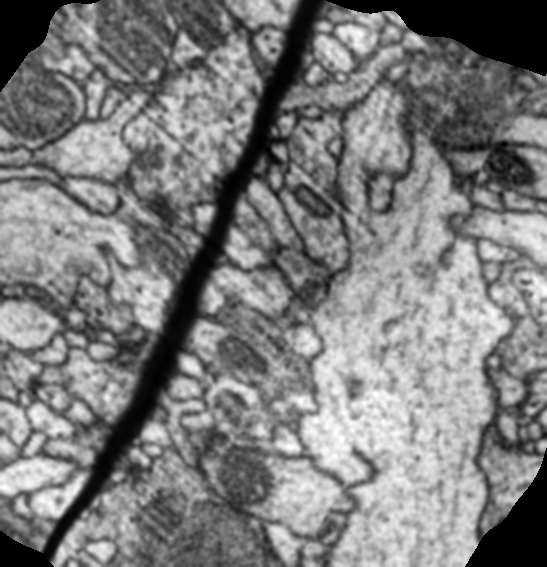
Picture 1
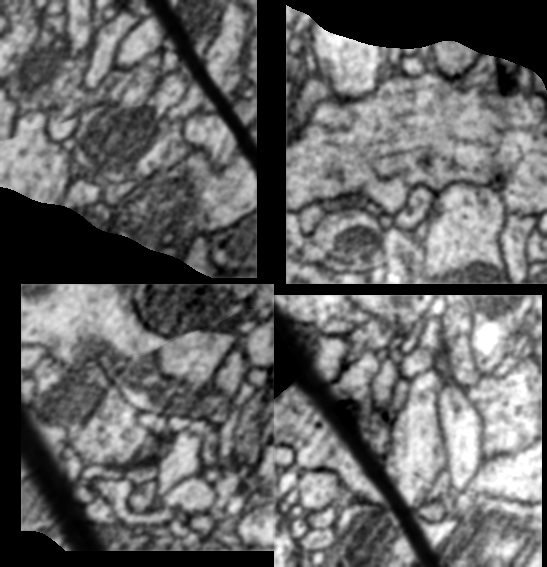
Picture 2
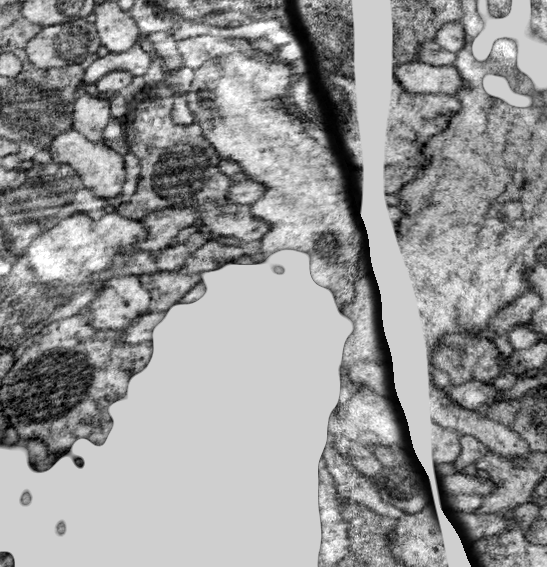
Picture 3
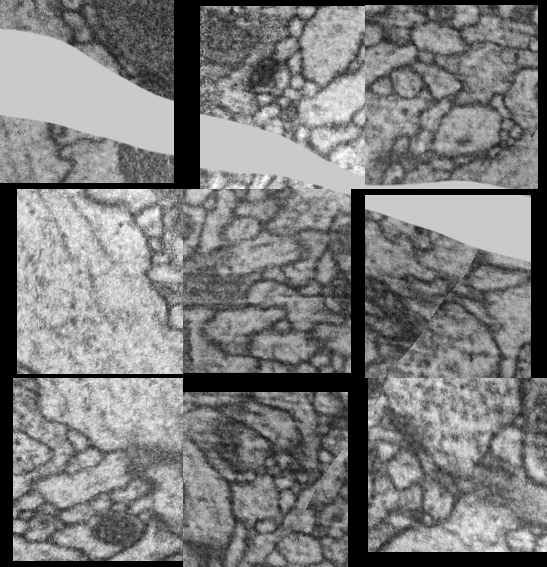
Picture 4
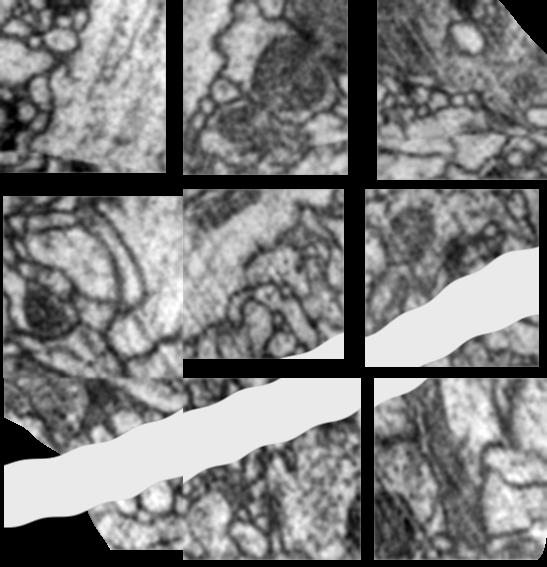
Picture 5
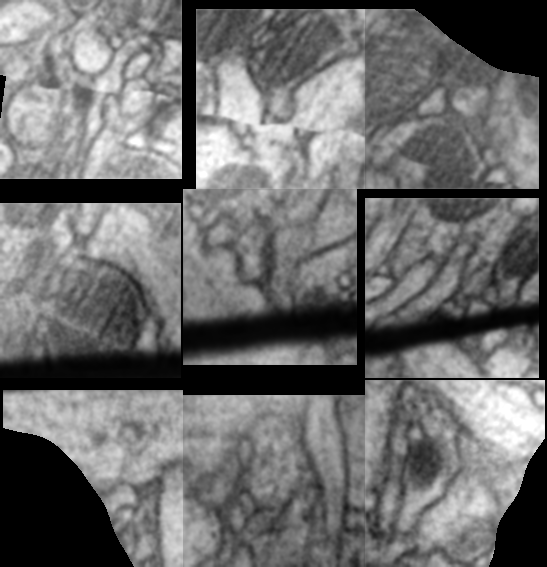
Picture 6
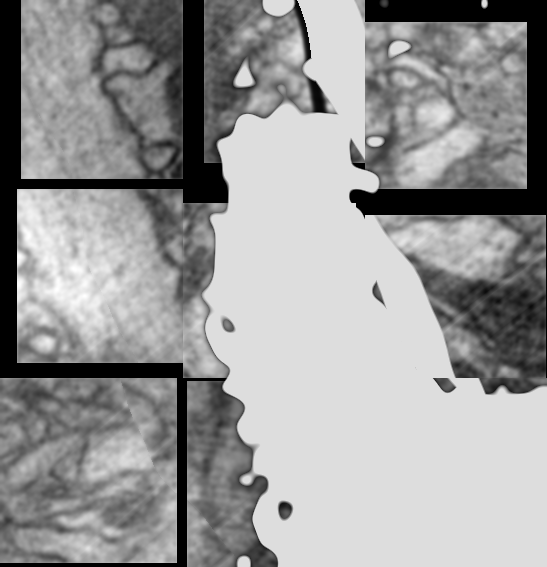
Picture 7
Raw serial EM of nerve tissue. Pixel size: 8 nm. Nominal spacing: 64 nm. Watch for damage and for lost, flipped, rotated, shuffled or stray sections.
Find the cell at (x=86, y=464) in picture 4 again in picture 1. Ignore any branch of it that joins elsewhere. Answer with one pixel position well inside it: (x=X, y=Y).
(x=490, y=250)

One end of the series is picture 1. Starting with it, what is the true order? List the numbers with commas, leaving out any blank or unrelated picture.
1, 4, 5, 7, 3, 6, 2

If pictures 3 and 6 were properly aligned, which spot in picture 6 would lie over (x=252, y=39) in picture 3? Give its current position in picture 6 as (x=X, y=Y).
(x=76, y=213)

